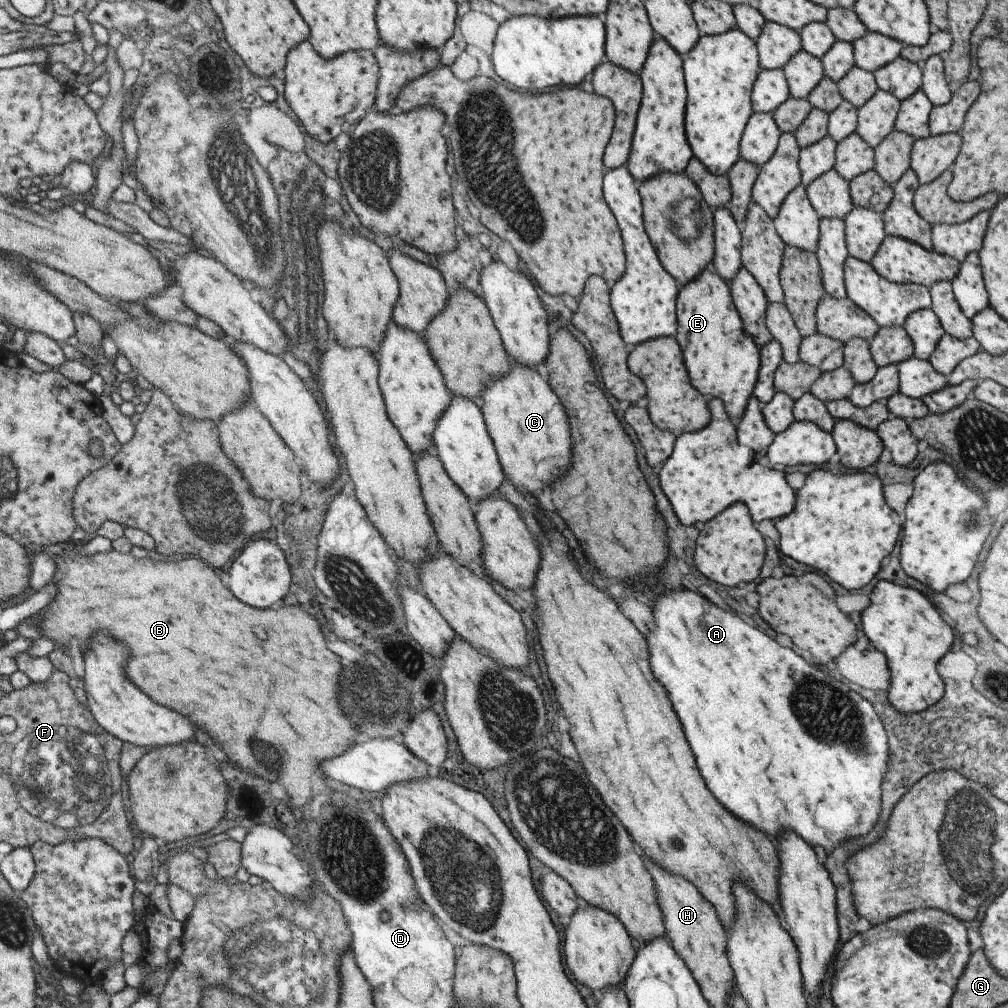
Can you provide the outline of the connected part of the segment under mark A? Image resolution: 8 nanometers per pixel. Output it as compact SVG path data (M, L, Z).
M679 590L667 596L659 596L655 600L655 608L653 608L653 622L655 622L655 630L647 636L647 644L649 644L649 666L653 676L657 678L657 682L661 682L661 686L667 690L669 700L673 704L673 710L683 726L685 732L685 740L693 752L695 764L699 768L699 774L703 776L703 782L707 784L709 792L739 820L743 820L745 824L749 824L755 830L765 832L767 836L779 836L785 830L793 830L795 836L799 836L801 840L805 840L811 848L821 846L825 852L829 848L835 848L839 844L843 844L845 840L857 838L857 836L865 836L871 826L877 822L879 810L881 810L881 802L879 802L879 784L882 784L883 775L888 767L888 740L885 736L881 720L871 707L871 703L849 690L843 684L843 681L837 681L828 674L811 666L793 653L789 648L781 648L779 644L775 644L769 636L761 634L757 628L751 628L749 624L745 624L741 618L737 618L731 612L725 612L721 608L717 608L715 604L709 606L707 600L699 598L697 594L687 590Z

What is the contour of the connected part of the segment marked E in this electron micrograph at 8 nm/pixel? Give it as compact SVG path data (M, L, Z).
M711 267L703 269L689 283L679 287L675 299L675 316L676 333L673 337L681 349L686 373L692 387L703 396L719 398L729 418L740 417L757 382L760 354L758 347L742 327L741 319L730 295L728 282L724 281Z

